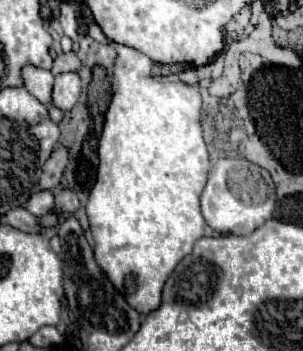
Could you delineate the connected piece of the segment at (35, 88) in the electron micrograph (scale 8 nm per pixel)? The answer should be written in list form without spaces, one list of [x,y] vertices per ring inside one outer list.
[[[27,66],[23,68],[23,80],[25,80],[25,88],[45,106],[51,104],[51,96],[53,96],[53,74],[49,70],[41,70],[41,68],[33,68]]]

